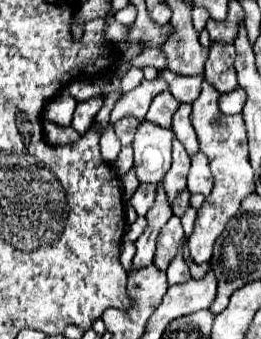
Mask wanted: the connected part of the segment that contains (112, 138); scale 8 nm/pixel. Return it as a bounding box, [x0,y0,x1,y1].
[101,122,121,164]

